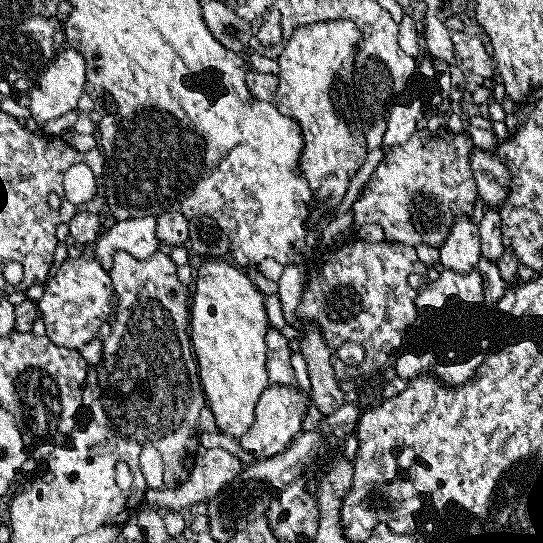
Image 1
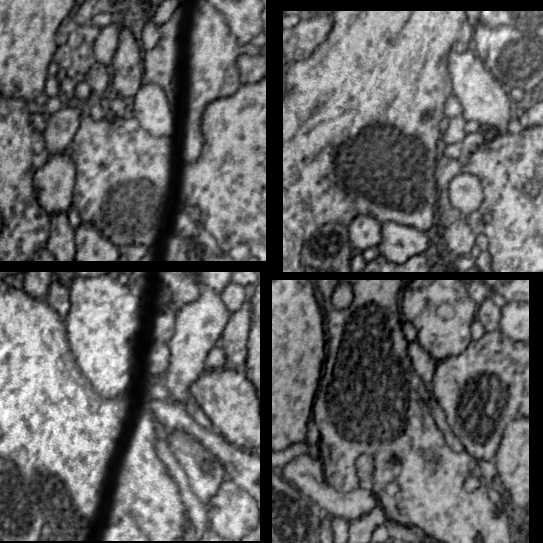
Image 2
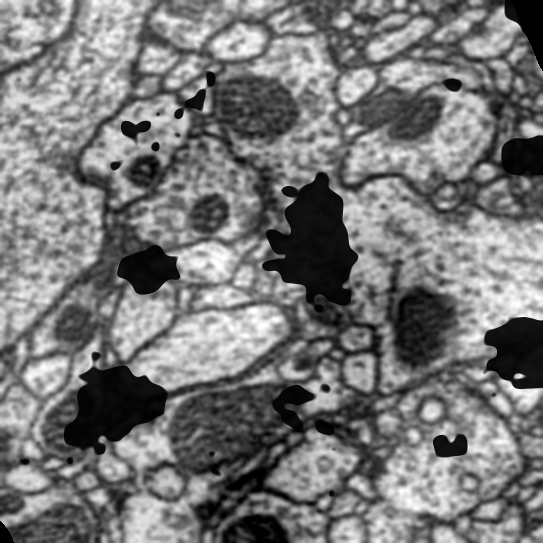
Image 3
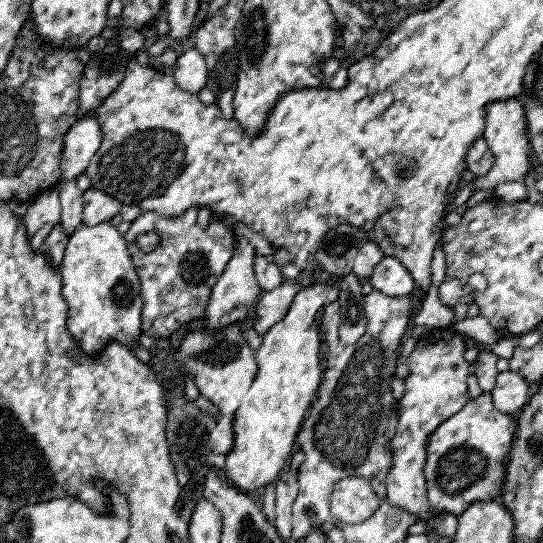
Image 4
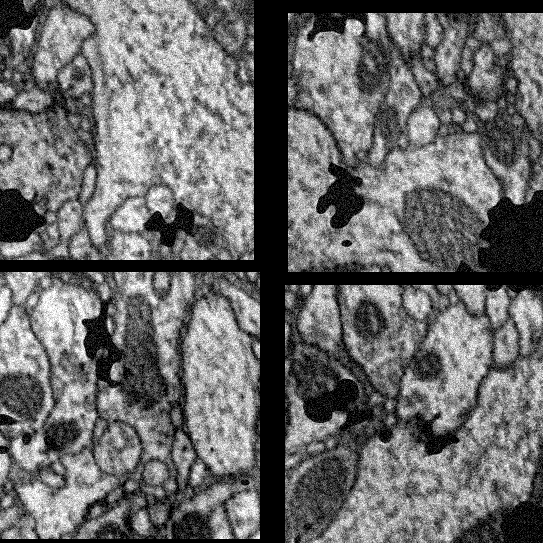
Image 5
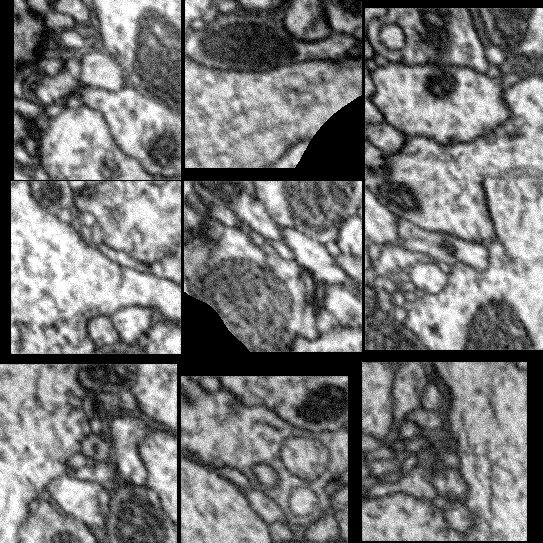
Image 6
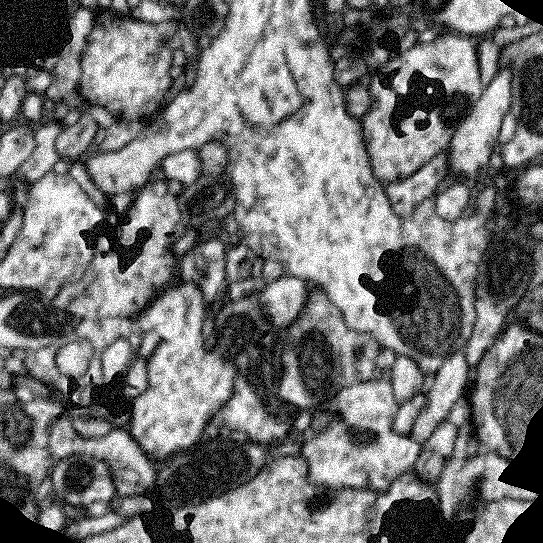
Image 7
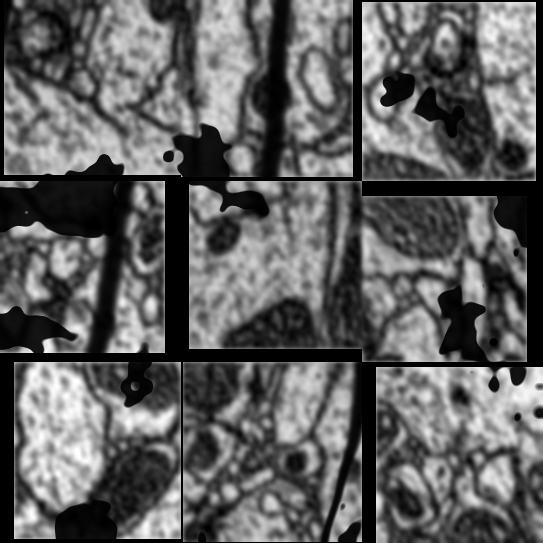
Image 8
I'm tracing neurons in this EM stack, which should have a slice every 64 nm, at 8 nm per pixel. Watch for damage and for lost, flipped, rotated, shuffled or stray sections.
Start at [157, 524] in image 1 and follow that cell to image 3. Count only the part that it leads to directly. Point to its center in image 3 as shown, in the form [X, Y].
[87, 479]

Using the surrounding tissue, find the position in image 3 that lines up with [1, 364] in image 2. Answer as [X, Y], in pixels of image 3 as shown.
[71, 57]

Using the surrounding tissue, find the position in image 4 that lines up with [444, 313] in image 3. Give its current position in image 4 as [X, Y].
[423, 150]

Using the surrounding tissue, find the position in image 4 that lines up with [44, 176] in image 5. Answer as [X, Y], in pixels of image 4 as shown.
[485, 259]

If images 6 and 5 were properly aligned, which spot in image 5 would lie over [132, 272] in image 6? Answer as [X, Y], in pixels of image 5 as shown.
[95, 186]

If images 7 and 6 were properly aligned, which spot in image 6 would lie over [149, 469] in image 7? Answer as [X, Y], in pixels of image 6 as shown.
[295, 18]

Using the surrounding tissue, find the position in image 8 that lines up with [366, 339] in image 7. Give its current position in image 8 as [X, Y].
[373, 273]

